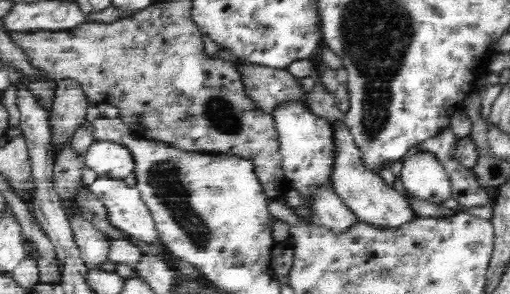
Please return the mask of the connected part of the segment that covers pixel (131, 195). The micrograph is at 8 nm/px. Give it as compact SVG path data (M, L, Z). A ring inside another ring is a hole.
M98 174L94 183L88 187L98 200L104 203L112 226L134 240L146 242L146 246L162 246L153 216L136 187L130 188L124 180L101 174Z

